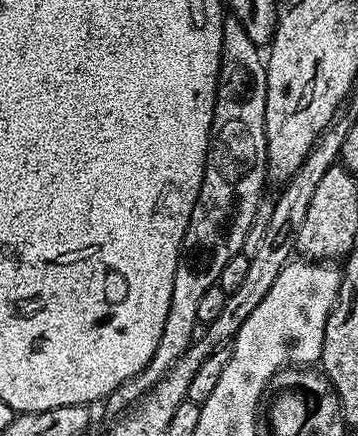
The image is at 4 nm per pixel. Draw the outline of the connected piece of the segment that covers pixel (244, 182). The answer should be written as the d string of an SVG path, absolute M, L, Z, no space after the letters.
M233 16L224 17L223 39L221 40L221 60L219 61L219 79L213 104L213 120L211 121L211 139L207 145L207 163L201 180L201 192L197 196L197 204L193 204L193 216L189 216L189 228L183 237L183 246L179 250L177 268L173 276L173 300L169 300L169 316L165 316L165 329L161 331L161 340L157 340L157 352L153 352L153 360L140 374L125 380L112 394L105 399L105 406L115 416L130 411L142 399L148 390L158 384L167 375L169 368L186 350L191 347L196 337L197 307L201 296L209 292L209 288L217 285L221 272L233 256L243 253L245 236L249 236L249 228L260 217L259 201L263 198L263 185L269 182L267 173L267 141L265 140L265 96L267 95L267 64L260 47L245 36L245 28L241 20Z

